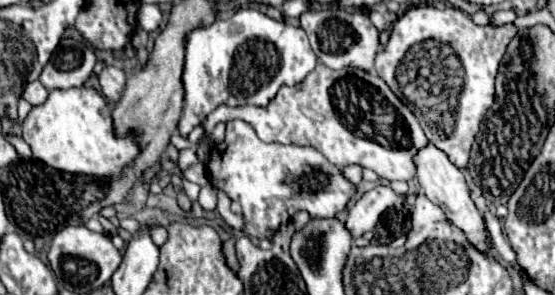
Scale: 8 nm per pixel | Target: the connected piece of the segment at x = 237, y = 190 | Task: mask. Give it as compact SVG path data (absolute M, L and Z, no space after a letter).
M243 120L227 122L225 140L215 144L207 174L215 188L243 206L245 234L269 238L277 228L291 220L295 212L307 210L311 216L337 216L347 206L355 186L343 178L339 168L311 146L261 142L253 128Z

